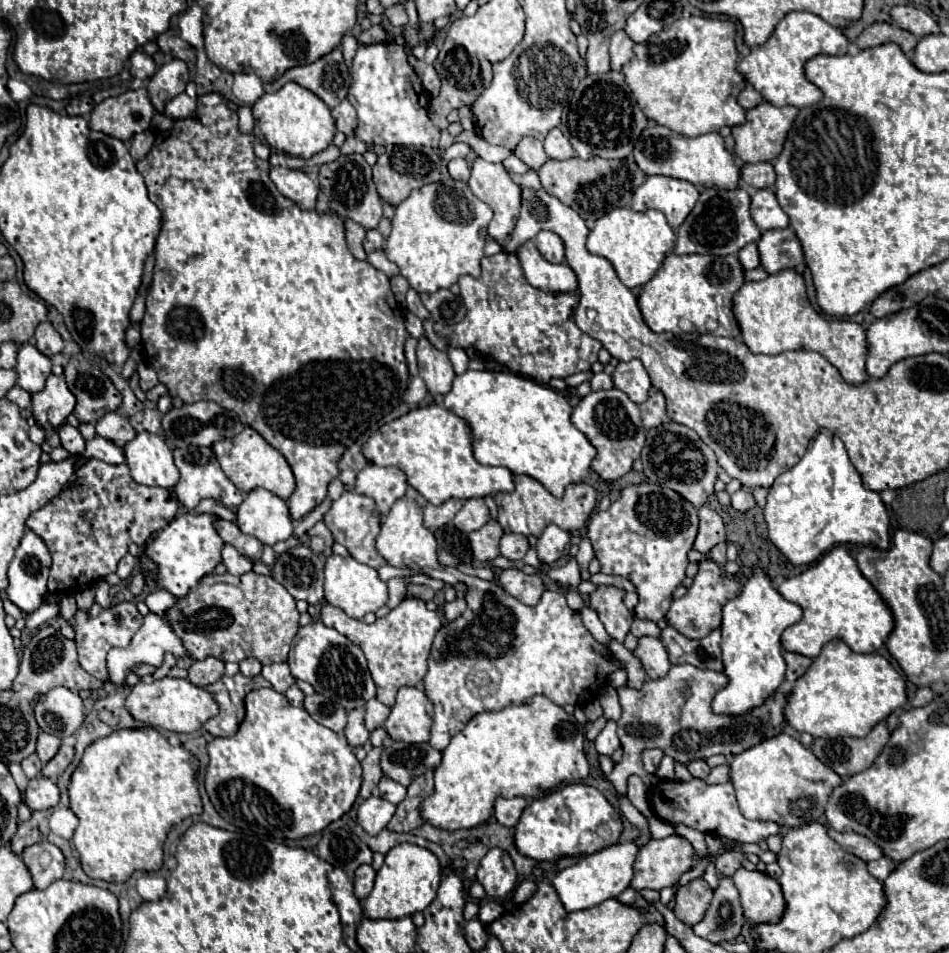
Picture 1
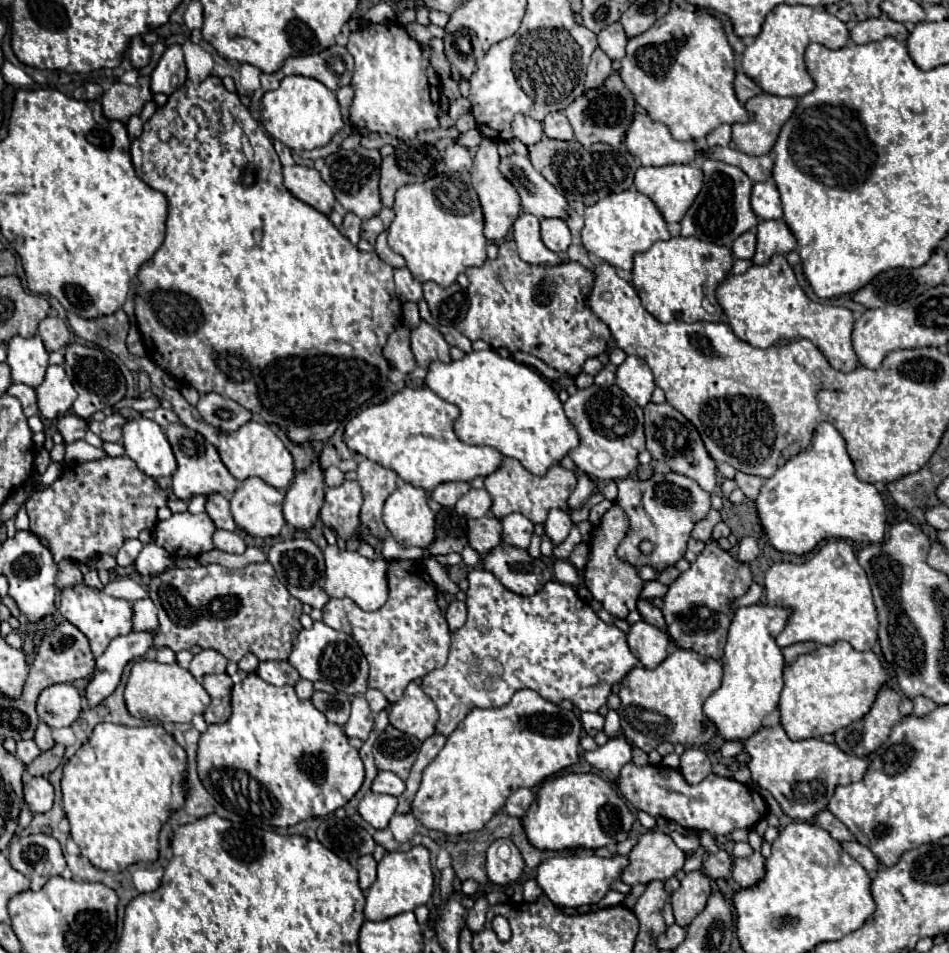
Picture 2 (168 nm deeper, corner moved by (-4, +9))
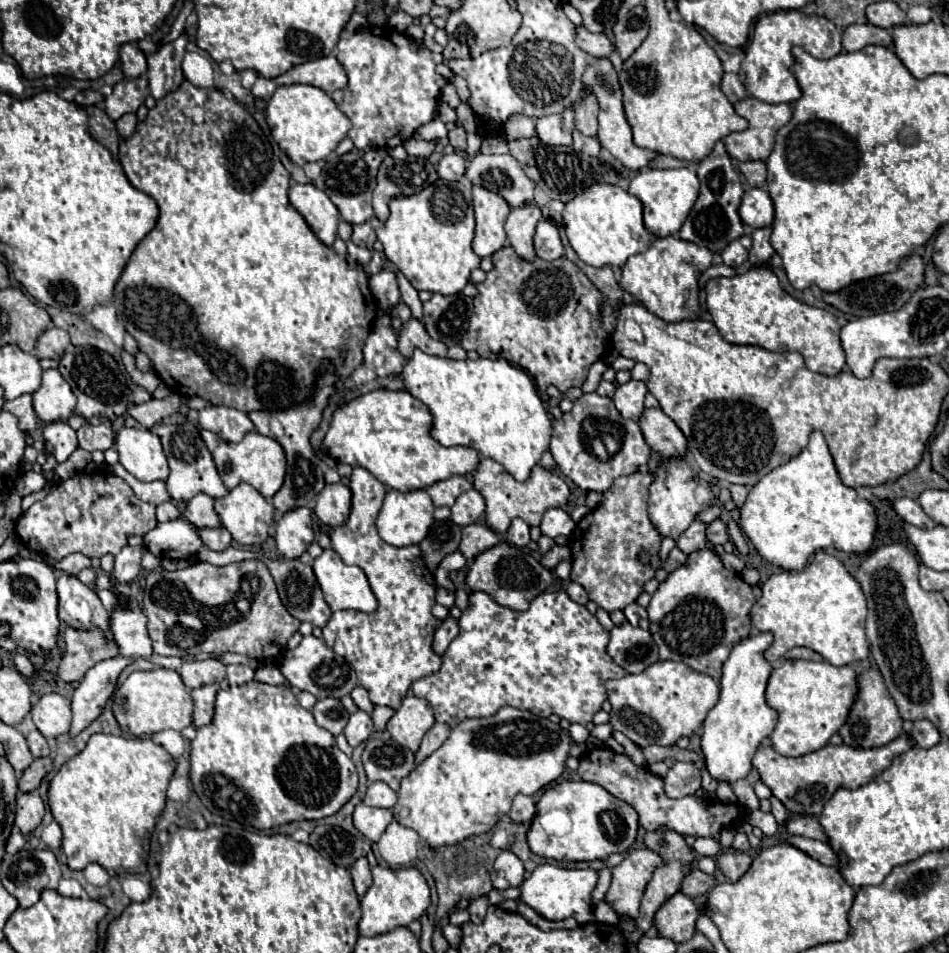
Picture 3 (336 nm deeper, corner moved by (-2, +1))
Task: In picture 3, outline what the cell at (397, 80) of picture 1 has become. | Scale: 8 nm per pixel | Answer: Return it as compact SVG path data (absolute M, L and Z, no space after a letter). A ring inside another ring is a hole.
M367 26L357 32L341 32L337 60L349 78L343 90L345 100L339 108L353 122L349 138L359 150L395 148L409 140L421 124L435 118L441 88L447 84L447 80L435 72L435 66L443 60L441 54L419 50L413 40L389 28Z

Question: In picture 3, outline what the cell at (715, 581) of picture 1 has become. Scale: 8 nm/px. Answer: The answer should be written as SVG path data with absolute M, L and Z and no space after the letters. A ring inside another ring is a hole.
M705 548L705 550L697 550L697 552L689 554L687 562L683 566L679 566L677 570L669 572L667 580L663 580L659 584L659 588L655 590L655 594L651 596L651 602L647 606L647 614L649 614L649 622L651 622L649 632L655 640L655 644L659 646L659 658L683 662L683 664L691 666L693 670L709 674L713 680L719 680L721 666L727 660L731 648L739 640L743 640L751 634L749 612L751 612L753 604L755 604L755 594L753 594L751 586L739 574L731 574L713 550Z

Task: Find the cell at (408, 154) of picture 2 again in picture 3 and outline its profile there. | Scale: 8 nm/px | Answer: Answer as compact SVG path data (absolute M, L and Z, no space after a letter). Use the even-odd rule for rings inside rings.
M385 156L379 166L377 186L373 190L375 216L385 222L389 216L389 200L395 196L411 196L437 180L437 172L429 160L409 156L407 160L395 160Z

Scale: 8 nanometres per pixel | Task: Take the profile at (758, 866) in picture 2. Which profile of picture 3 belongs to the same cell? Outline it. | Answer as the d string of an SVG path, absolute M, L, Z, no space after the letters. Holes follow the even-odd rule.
M727 850L717 856L717 868L731 882L737 882L749 870L751 862L753 862L751 856L747 852L739 852L739 850Z

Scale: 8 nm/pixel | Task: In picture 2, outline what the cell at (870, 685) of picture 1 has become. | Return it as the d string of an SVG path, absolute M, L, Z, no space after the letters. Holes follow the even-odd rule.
M835 642L831 646L819 646L811 654L799 656L795 664L785 668L783 678L785 678L783 700L779 700L781 724L793 740L803 740L803 738L819 738L825 734L833 734L835 730L861 720L861 716L865 716L873 706L879 690L889 682L889 672L881 666L875 652L871 650L857 652L849 642Z

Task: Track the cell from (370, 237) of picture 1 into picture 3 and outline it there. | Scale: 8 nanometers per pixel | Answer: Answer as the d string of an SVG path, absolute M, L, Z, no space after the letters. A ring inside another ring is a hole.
M371 218L371 220L367 220L367 222L359 224L359 226L353 226L353 236L351 236L353 244L365 246L365 248L373 248L373 242L377 240L375 230L379 226L383 226L383 224L377 218Z

